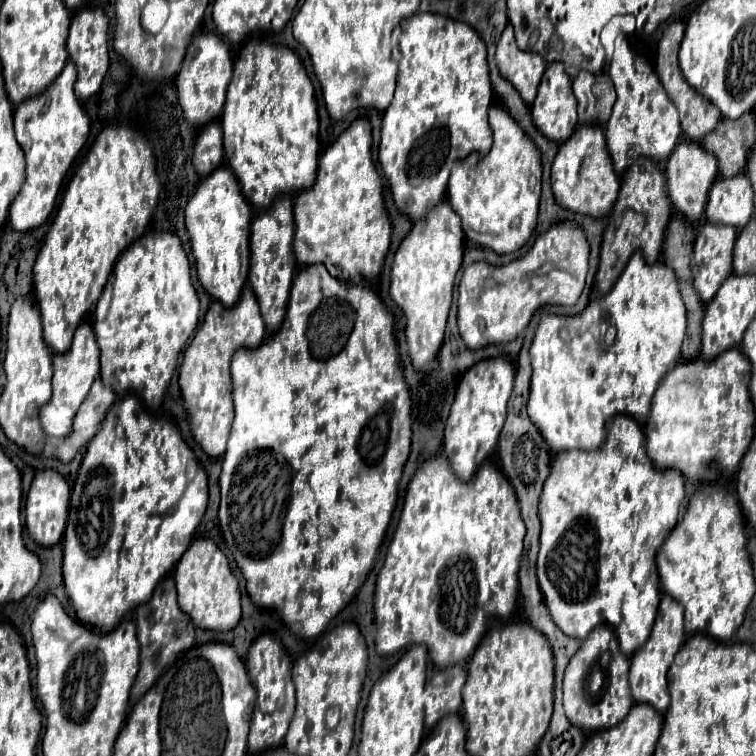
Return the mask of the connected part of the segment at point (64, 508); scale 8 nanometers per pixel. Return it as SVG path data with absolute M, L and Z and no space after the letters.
M54 469L38 471L26 497L26 529L38 545L50 547L62 539L68 517L68 503L70 503L68 481Z

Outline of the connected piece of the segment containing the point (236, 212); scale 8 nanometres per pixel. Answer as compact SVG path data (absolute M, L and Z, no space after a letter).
M218 167L216 171L212 171L212 175L200 181L192 199L188 201L184 217L192 251L196 257L196 271L200 283L214 299L222 301L226 307L232 307L238 301L248 275L250 265L248 237L252 209L240 191L240 183L236 181L228 167Z

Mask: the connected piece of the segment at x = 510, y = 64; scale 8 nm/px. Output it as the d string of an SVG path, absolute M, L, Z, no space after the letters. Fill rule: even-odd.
M508 23L496 49L496 61L500 73L514 85L524 103L532 103L536 97L536 87L546 69L544 59L534 51L522 51L516 45L514 27Z

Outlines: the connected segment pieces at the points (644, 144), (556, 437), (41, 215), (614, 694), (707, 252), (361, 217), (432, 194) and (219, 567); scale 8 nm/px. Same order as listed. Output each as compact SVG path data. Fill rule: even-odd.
M618 37L608 73L614 81L618 95L612 115L606 123L606 143L614 161L614 169L622 173L626 167L632 165L636 157L642 155L652 157L656 161L668 159L668 155L674 151L676 143L682 137L678 111L674 103L668 99L652 65L642 55L632 51L628 37Z
M640 251L632 255L614 287L604 297L590 301L582 313L572 317L542 313L530 347L532 385L528 415L540 429L552 453L572 449L600 449L604 443L604 425L614 415L632 415L632 419L644 423L658 383L680 359L680 345L684 335L686 309L676 283L676 275L672 275L672 267L668 267L664 261L650 265L644 261ZM610 325L616 327L616 339L612 345L606 345L604 335ZM562 329L568 329L568 333L562 335Z
M68 61L64 71L44 93L16 105L14 131L16 141L26 155L26 179L22 189L14 197L8 215L8 221L16 231L30 231L34 227L40 227L48 219L54 209L62 179L88 139L90 119L74 95L74 83L76 65Z
M596 627L580 645L580 651L570 659L564 673L564 711L572 725L582 731L600 731L620 723L632 707L632 695L628 687L628 663L630 659L620 651L612 627Z
M706 223L696 237L694 265L698 267L698 275L694 279L694 287L704 301L710 301L716 295L722 281L732 273L732 249L734 249L736 235L738 231L734 227L720 227L716 223Z
M360 117L350 123L322 153L318 159L316 181L312 187L302 189L294 199L294 255L300 265L322 263L338 279L372 281L378 277L384 257L390 247L390 219L382 197L382 181L372 163L372 129L370 121Z
M416 13L400 25L400 35L392 45L392 59L398 63L398 77L394 99L382 119L378 161L390 183L398 209L410 219L420 219L428 207L446 197L446 183L452 163L474 151L486 155L492 145L492 129L488 123L492 85L486 63L486 47L468 23L454 21L438 13Z
M198 537L192 547L182 555L176 565L176 587L178 603L184 613L190 615L192 623L200 629L230 631L240 621L240 587L234 577L226 555L208 537Z

